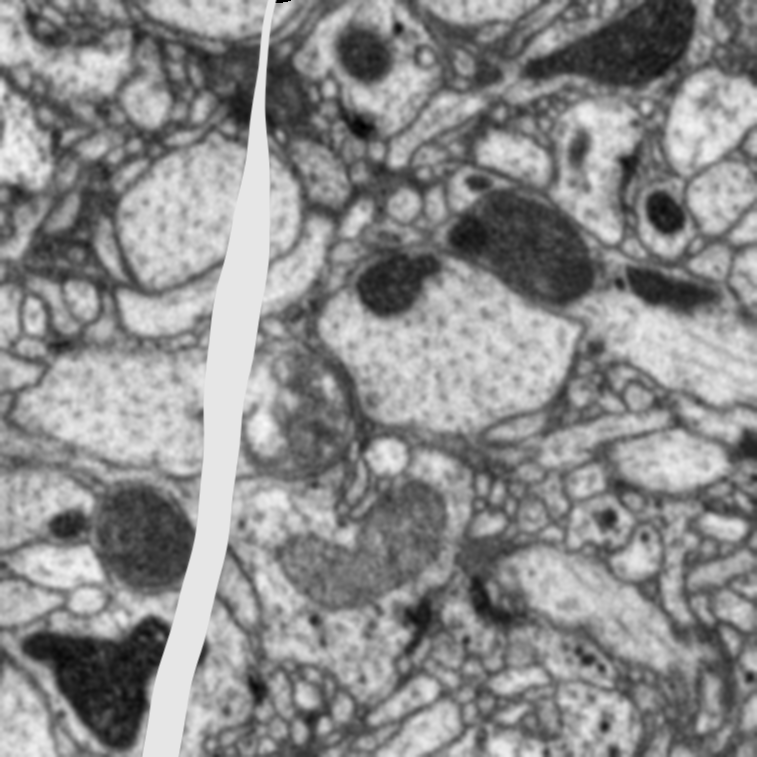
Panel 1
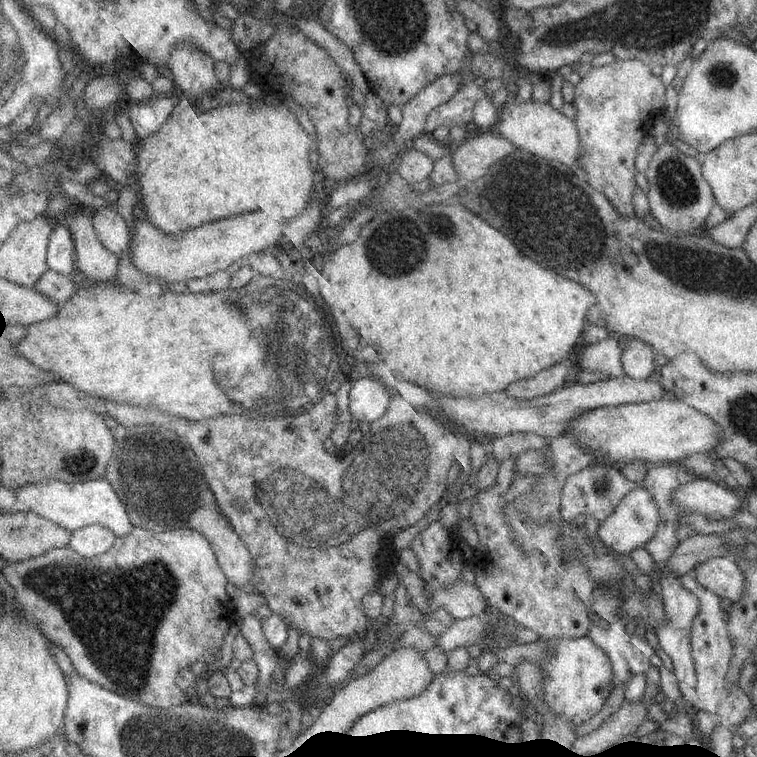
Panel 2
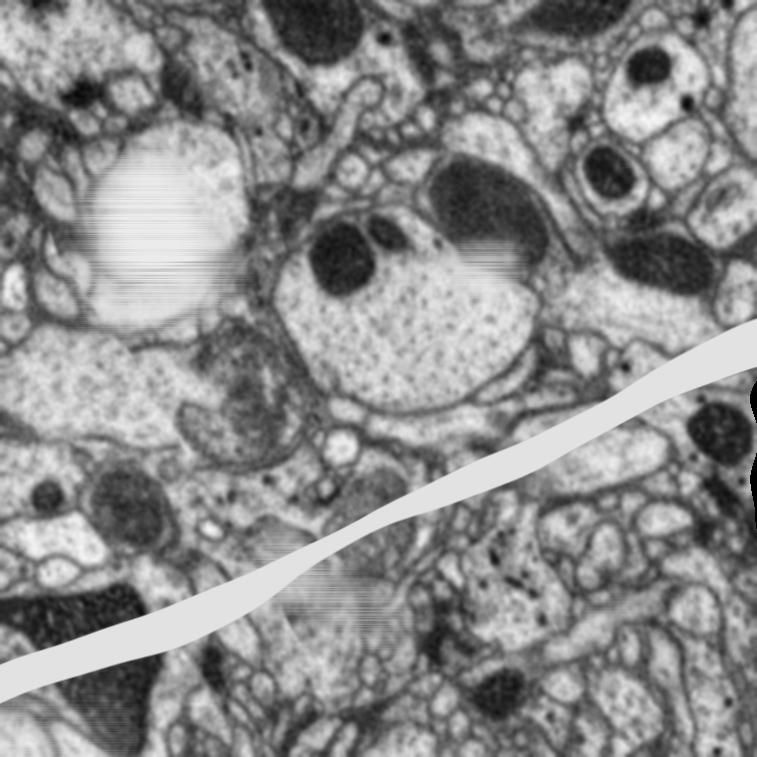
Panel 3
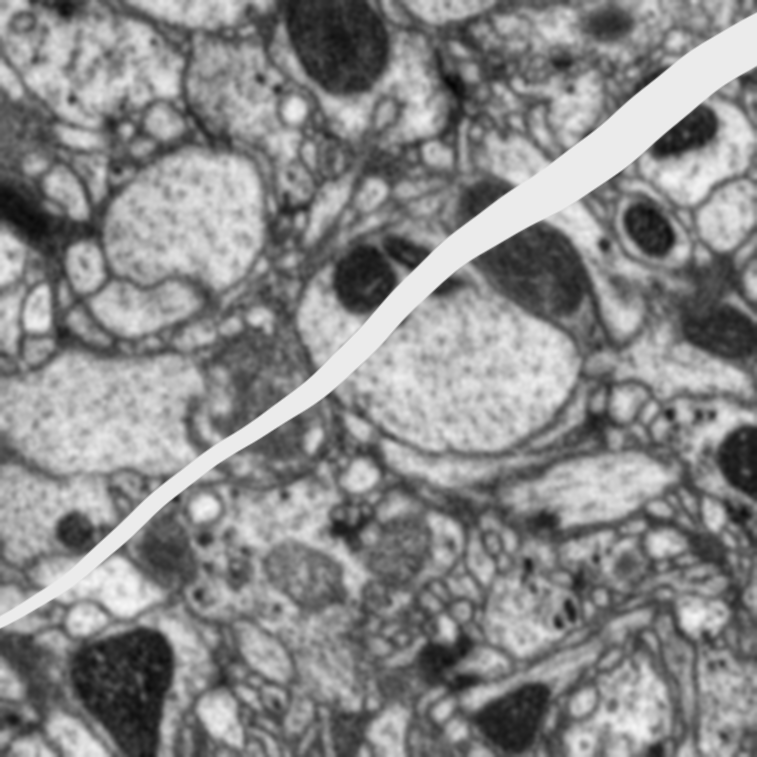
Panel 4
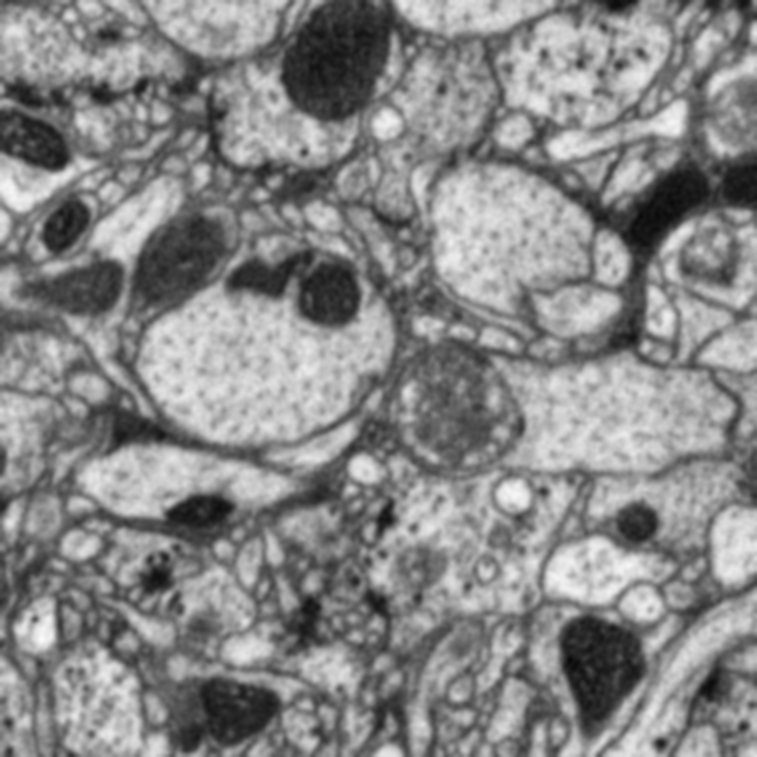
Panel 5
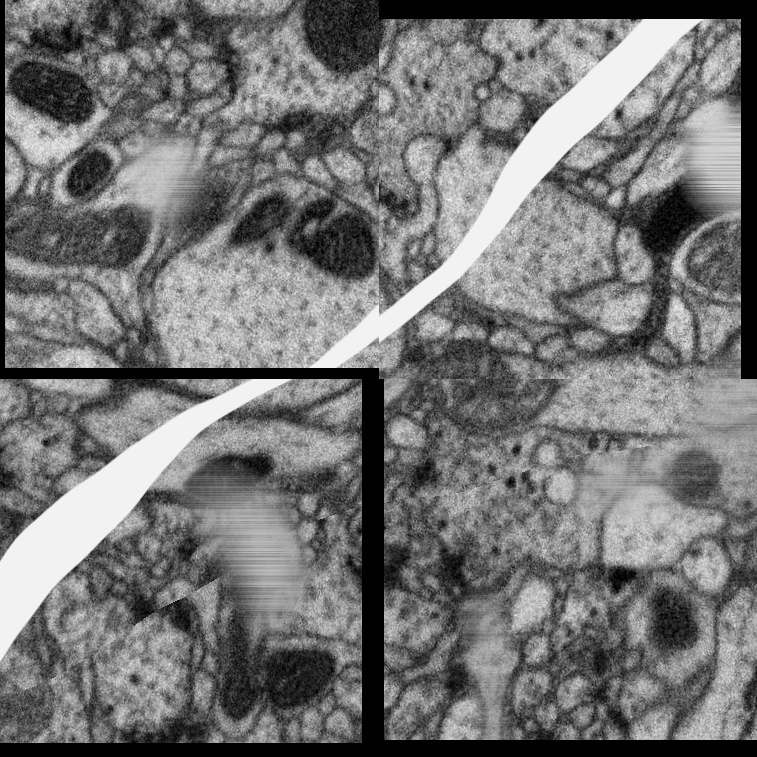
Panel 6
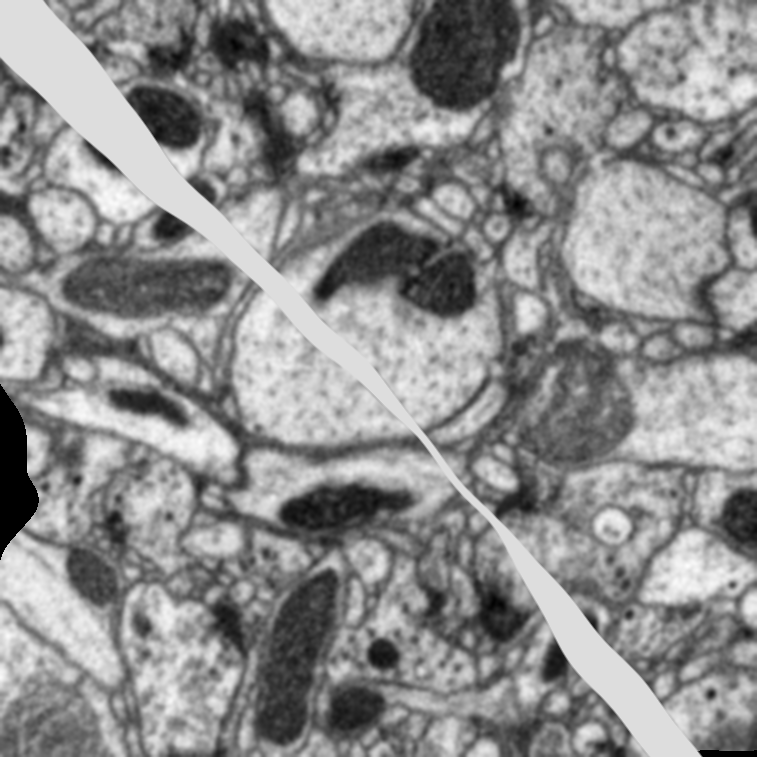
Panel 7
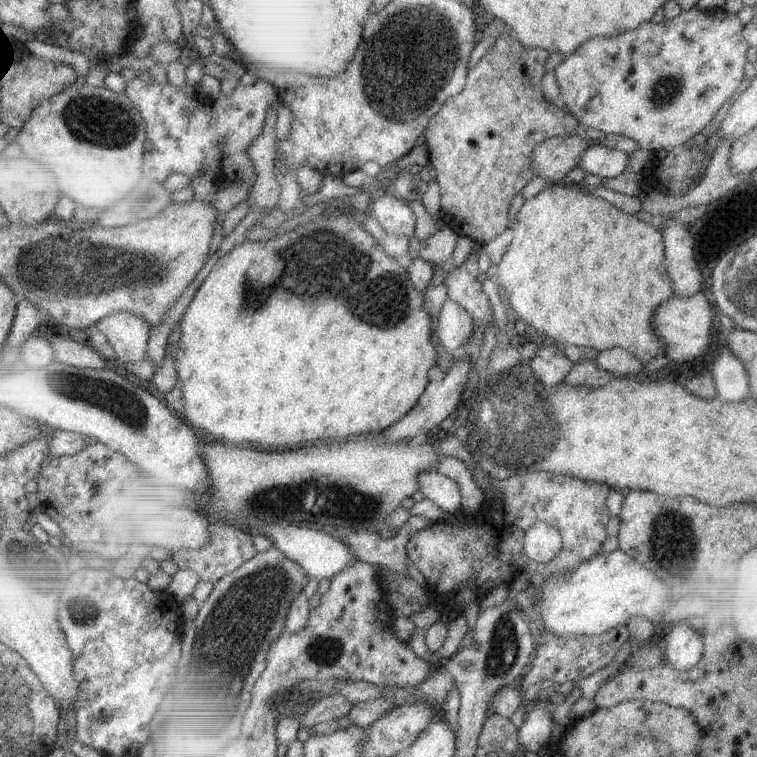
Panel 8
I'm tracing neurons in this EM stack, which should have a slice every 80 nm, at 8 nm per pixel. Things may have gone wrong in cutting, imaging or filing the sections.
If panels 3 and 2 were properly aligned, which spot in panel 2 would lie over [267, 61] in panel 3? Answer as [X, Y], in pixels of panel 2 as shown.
[339, 61]

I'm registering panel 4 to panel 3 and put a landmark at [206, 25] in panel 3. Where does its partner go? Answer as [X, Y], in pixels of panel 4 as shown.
[235, 50]

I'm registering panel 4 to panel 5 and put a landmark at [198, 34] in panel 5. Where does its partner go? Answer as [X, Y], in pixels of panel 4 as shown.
[470, 2]

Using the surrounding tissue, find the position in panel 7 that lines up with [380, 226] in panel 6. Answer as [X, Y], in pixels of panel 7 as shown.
[507, 230]

